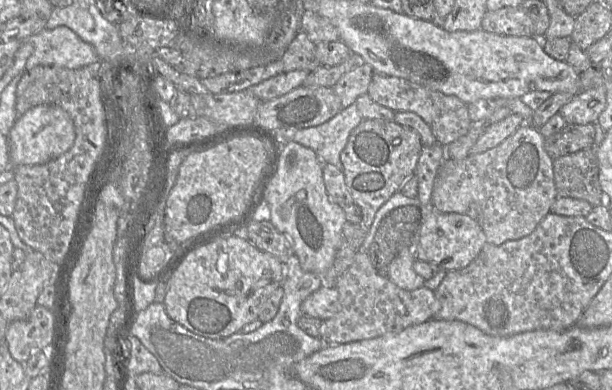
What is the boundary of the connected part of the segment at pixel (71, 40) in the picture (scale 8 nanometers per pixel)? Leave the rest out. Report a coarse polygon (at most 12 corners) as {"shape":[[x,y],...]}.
{"shape":[[67,26],[28,37],[37,65],[76,69],[100,60]]}

